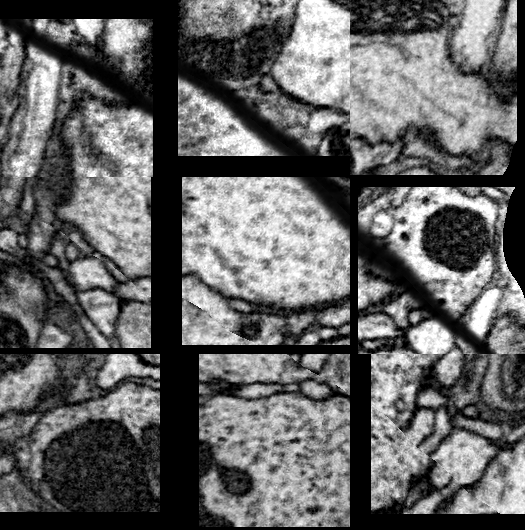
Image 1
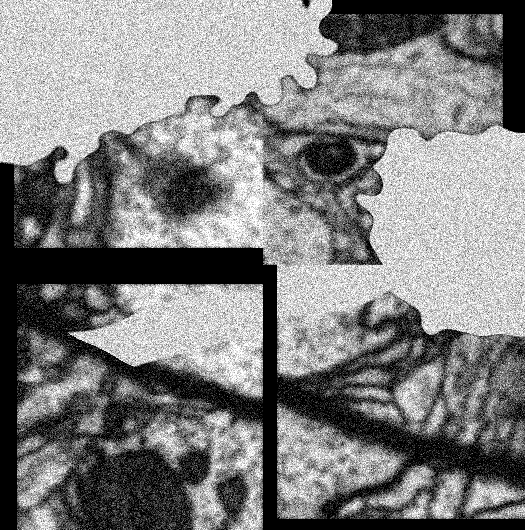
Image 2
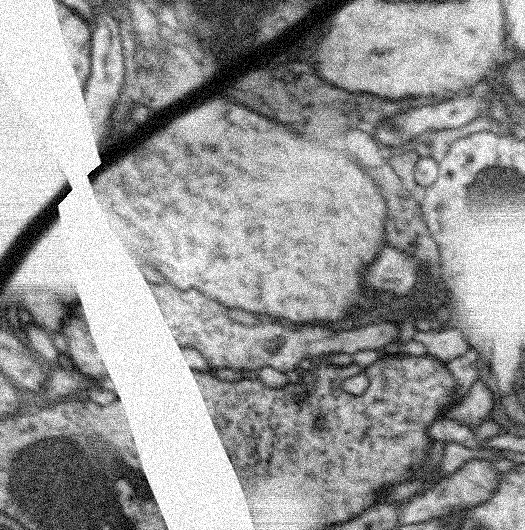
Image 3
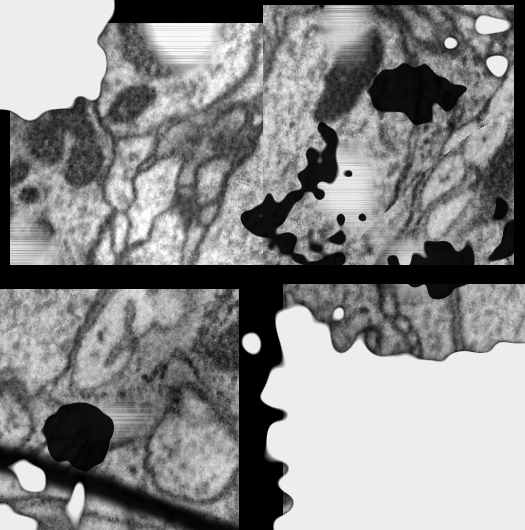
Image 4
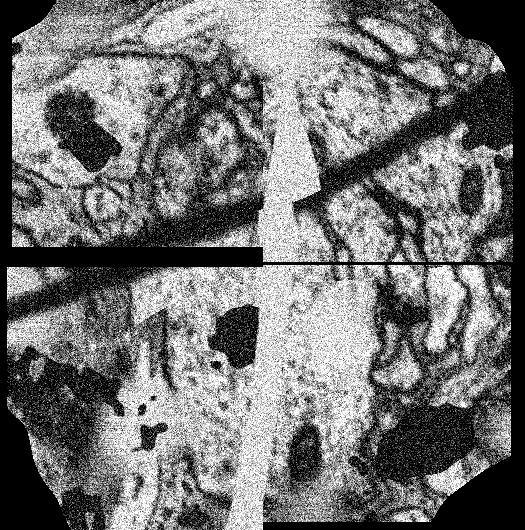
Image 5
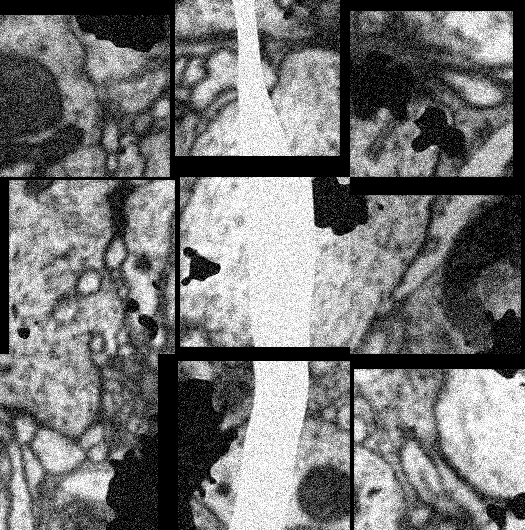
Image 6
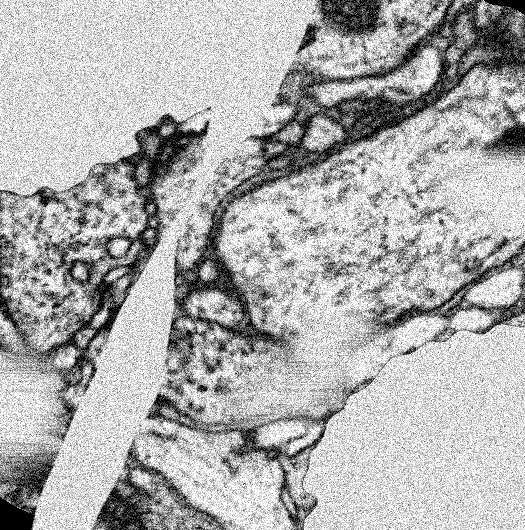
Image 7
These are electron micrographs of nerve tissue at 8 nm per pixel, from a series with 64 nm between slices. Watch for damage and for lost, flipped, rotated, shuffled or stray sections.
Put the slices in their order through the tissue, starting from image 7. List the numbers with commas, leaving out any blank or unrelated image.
7, 4, 5, 6, 3, 1, 2

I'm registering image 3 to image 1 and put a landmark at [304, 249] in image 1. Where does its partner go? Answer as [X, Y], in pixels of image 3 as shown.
[316, 270]

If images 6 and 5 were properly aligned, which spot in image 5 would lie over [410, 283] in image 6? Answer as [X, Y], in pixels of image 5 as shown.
[118, 325]

